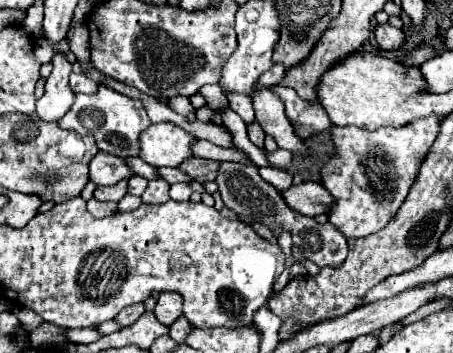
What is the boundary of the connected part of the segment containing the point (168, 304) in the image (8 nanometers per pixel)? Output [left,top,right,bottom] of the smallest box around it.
[154,292,184,326]

